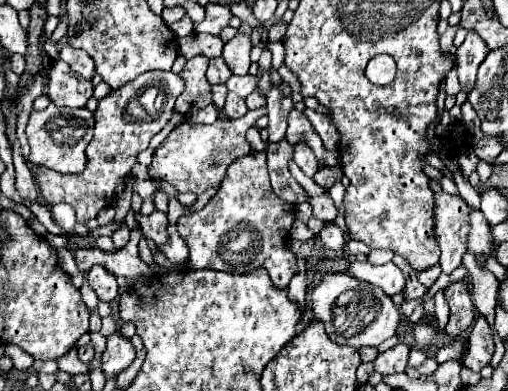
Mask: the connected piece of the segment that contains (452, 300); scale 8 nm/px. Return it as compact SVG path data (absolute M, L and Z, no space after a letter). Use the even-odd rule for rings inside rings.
M457 281L451 283L445 289L445 299L449 303L449 321L447 321L447 335L449 337L459 337L465 333L473 321L475 321L475 305L471 301L469 293L469 283L467 281Z

